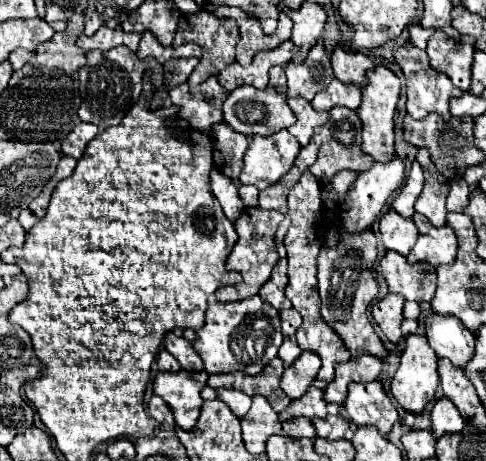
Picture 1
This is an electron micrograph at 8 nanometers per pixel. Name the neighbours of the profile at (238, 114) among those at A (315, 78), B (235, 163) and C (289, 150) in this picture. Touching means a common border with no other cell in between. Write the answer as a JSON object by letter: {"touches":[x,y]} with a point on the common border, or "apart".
{"A":{"touches":[286,81]},"B":{"touches":[235,129]},"C":{"touches":[268,135]}}

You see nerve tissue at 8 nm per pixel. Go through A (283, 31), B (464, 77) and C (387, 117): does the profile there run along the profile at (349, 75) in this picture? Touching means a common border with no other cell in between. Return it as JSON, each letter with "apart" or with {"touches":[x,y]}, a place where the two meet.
{"A":"apart","B":"apart","C":{"touches":[365,76]}}

